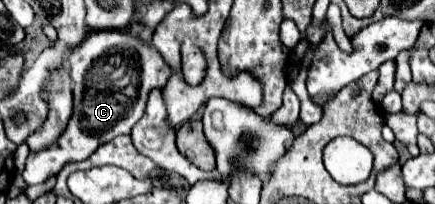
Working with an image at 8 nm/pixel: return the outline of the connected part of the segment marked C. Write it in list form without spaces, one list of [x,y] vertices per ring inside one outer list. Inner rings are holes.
[[[125,31],[89,33],[87,39],[71,51],[67,63],[73,79],[73,117],[55,147],[47,147],[45,151],[27,157],[23,171],[27,185],[43,183],[49,175],[57,175],[65,163],[83,161],[109,139],[131,133],[131,127],[145,111],[149,91],[153,87],[163,89],[171,75],[171,69],[159,51],[153,47],[143,47],[139,39],[133,39],[133,35]],[[121,67],[123,71],[117,73]]]

